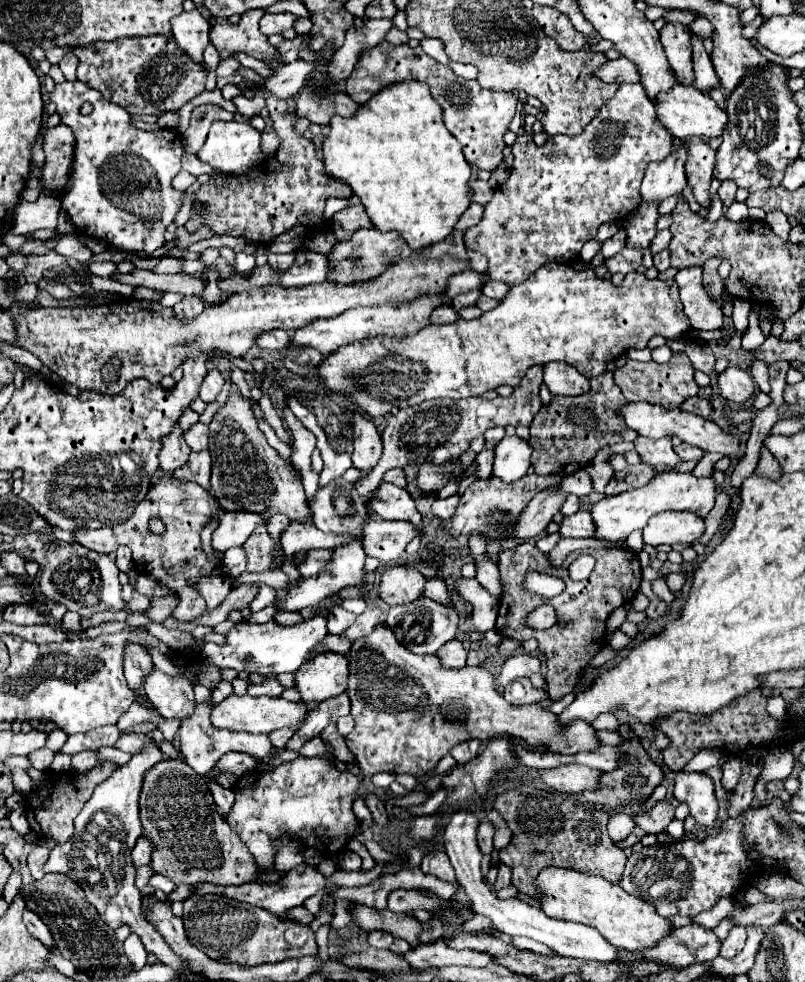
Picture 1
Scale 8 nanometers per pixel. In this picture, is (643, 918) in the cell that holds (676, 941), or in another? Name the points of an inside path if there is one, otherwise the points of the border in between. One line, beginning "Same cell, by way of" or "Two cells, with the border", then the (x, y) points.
Two cells, with the border (618, 949), (644, 951), (644, 949), (656, 947), (674, 928)

